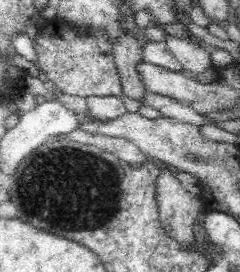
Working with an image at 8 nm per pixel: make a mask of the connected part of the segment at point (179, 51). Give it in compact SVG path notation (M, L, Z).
M189 33L189 39L168 39L167 49L175 56L175 59L182 64L182 68L186 68L189 72L201 74L207 68L212 67L210 60L211 49L201 47L194 44L196 38Z

